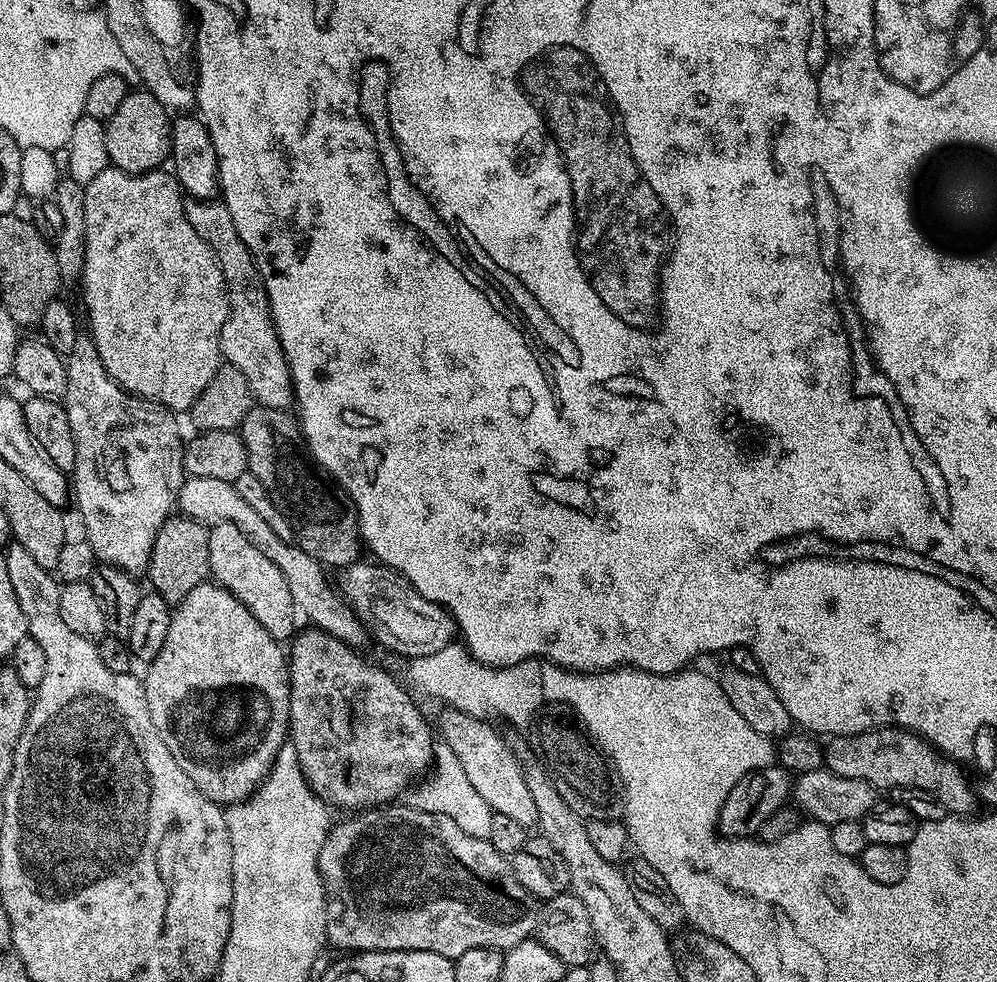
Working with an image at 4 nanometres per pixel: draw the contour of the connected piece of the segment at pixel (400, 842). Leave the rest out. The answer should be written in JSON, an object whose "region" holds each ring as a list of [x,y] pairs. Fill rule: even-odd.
{"region":[[[376,806],[371,810],[361,811],[353,820],[346,820],[328,833],[322,846],[322,854],[318,854],[318,870],[322,874],[324,895],[328,898],[328,938],[327,943],[341,948],[341,953],[357,952],[413,952],[414,950],[430,950],[434,954],[442,954],[455,958],[466,954],[466,950],[475,948],[498,948],[507,950],[518,946],[518,942],[529,939],[538,928],[538,901],[536,897],[518,882],[509,857],[503,856],[488,839],[474,838],[474,834],[466,834],[454,818],[446,818],[446,814],[434,814],[426,810],[418,810],[411,806]]]}

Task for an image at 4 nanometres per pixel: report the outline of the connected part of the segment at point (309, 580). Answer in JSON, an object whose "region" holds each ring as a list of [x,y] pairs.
{"region":[[[188,476],[184,485],[180,487],[178,508],[189,520],[196,520],[200,524],[211,526],[230,523],[238,526],[242,534],[246,534],[254,542],[254,546],[258,546],[258,550],[262,550],[262,554],[266,554],[266,558],[270,558],[270,562],[274,562],[274,566],[282,570],[282,578],[286,578],[286,586],[290,586],[290,598],[294,598],[297,613],[303,619],[305,616],[311,627],[319,628],[321,632],[328,632],[357,650],[363,649],[364,643],[369,643],[370,637],[364,623],[344,603],[337,589],[333,585],[332,588],[328,585],[329,573],[325,565],[310,558],[310,554],[297,548],[295,543],[278,538],[278,534],[274,534],[274,530],[266,526],[266,521],[244,501],[242,494],[238,494],[235,483],[222,482],[222,478]]]}

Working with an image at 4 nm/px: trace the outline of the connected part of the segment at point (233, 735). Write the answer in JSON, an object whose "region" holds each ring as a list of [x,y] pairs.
{"region":[[[205,582],[194,586],[194,590],[175,605],[172,612],[170,630],[167,631],[166,642],[162,645],[162,650],[157,657],[147,665],[148,673],[143,673],[142,683],[146,702],[150,710],[150,718],[154,718],[154,726],[158,726],[158,734],[166,746],[170,746],[170,754],[174,754],[174,762],[182,766],[182,771],[186,773],[186,778],[206,794],[215,804],[227,806],[229,804],[239,804],[246,797],[251,796],[256,791],[256,787],[268,777],[268,771],[272,769],[280,748],[289,739],[288,715],[290,714],[290,682],[288,681],[288,662],[286,652],[282,649],[281,641],[275,640],[270,634],[266,634],[266,628],[262,626],[234,594],[230,594],[222,585],[215,582]]]}

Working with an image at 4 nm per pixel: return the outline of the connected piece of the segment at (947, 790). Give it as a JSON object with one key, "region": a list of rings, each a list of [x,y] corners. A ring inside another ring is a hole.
{"region":[[[871,728],[869,732],[859,732],[849,736],[833,736],[823,745],[824,767],[828,771],[838,774],[842,778],[858,778],[862,782],[871,784],[877,790],[891,790],[894,788],[917,788],[926,790],[934,798],[946,806],[950,814],[964,814],[969,810],[968,803],[974,800],[974,788],[964,777],[965,769],[955,760],[949,760],[947,756],[941,754],[933,745],[929,744],[922,736],[915,732],[909,732],[906,728]]]}

